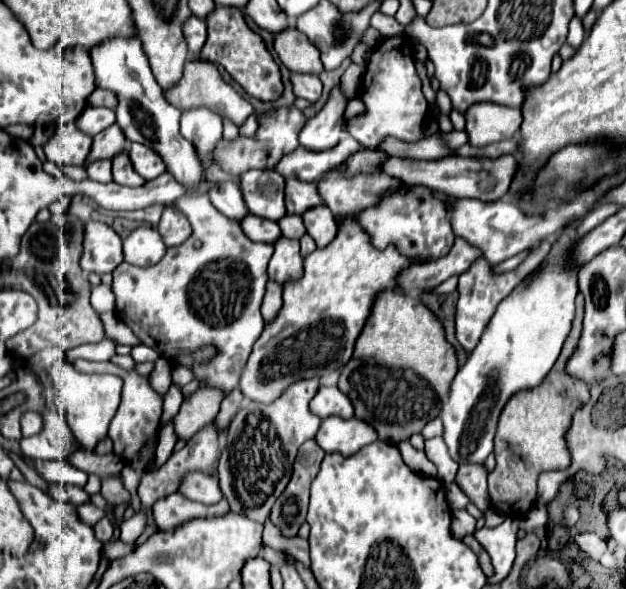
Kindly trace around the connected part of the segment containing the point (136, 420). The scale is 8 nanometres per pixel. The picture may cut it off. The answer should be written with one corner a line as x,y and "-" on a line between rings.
77,360
73,364
79,372
85,374
115,374
119,378
123,378
123,394
121,394
121,404
117,408
117,414
113,416
113,422
109,426
109,438
113,440
113,452
125,460
131,462
137,452
147,444
149,438
153,438
153,434
157,432
157,424
161,418
161,396
157,396
157,392
153,392
153,388
149,386
145,376
139,376
137,372
129,372
123,370
111,362
89,362
89,360

